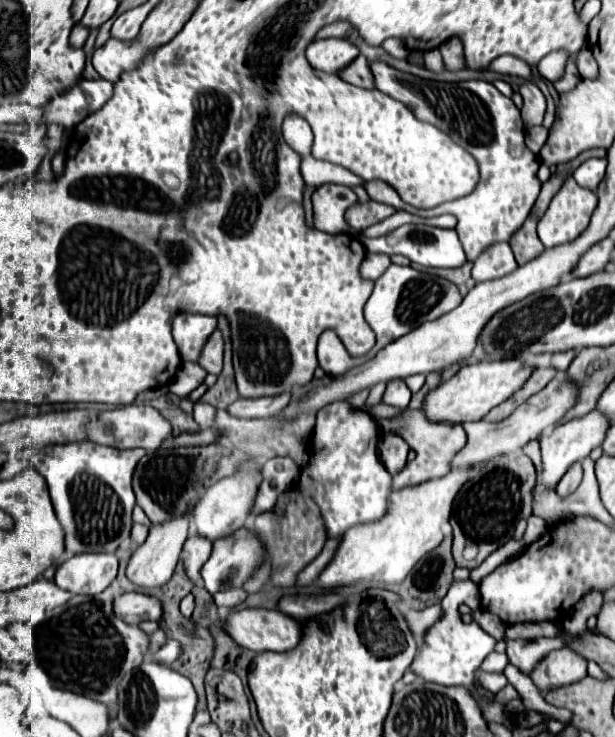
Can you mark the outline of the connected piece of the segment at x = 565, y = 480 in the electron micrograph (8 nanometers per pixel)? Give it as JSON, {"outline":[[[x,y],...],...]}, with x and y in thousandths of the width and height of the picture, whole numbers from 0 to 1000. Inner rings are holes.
{"outline":[[[937,627],[937,630],[930,630],[930,632],[924,635],[924,640],[914,646],[914,651],[911,651],[907,659],[904,659],[904,668],[907,668],[911,673],[924,673],[927,668],[933,668],[933,665],[940,662],[943,651],[946,651],[946,627]]]}

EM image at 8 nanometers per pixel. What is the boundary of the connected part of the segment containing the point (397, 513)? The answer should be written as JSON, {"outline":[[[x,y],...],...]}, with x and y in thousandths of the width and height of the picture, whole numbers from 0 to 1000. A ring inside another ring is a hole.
{"outline":[[[771,632],[735,635],[712,651],[693,651],[689,657],[676,657],[670,662],[641,665],[631,673],[631,692],[618,706],[572,714],[559,725],[543,760],[530,768],[514,792],[524,798],[566,795],[585,787],[650,792],[673,765],[719,735],[719,711],[732,706],[738,676],[764,651],[764,638],[771,638]]]}

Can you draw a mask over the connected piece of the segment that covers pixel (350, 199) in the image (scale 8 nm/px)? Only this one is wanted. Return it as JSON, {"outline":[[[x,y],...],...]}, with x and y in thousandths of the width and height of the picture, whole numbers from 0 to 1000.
{"outline":[[[527,250],[507,263],[511,280],[511,307],[533,318],[566,315],[559,288],[579,277],[579,263],[572,255],[556,250]]]}

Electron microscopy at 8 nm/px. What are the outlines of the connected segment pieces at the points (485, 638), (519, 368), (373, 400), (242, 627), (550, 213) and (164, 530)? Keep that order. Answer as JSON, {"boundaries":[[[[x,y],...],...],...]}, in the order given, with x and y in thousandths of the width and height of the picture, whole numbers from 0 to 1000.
{"boundaries":[[[[767,787],[754,790],[738,790],[722,814],[715,817],[719,822],[719,836],[693,855],[689,871],[683,877],[683,885],[676,887],[673,898],[667,901],[667,909],[683,917],[689,925],[706,925],[719,931],[764,931],[771,923],[771,912],[780,906],[784,896],[803,882],[807,868],[790,860],[777,844],[754,847],[745,830],[745,822],[751,814],[777,814],[777,798]]],[[[784,488],[777,494],[754,494],[728,518],[719,518],[715,524],[709,524],[706,529],[699,529],[689,537],[686,556],[689,556],[693,567],[706,575],[712,575],[712,573],[732,573],[732,575],[777,573],[803,551],[810,551],[826,537],[833,537],[852,521],[852,516],[859,516],[859,510],[865,507],[865,499],[868,497],[852,494],[846,488],[813,488],[813,494]]],[[[611,521],[605,529],[602,529],[602,537],[595,543],[595,548],[585,554],[589,559],[598,559],[598,554],[611,551],[611,548],[621,548],[621,535],[624,535],[624,524],[628,521]]],[[[400,825],[384,828],[364,836],[364,855],[367,860],[393,879],[403,879],[410,885],[465,885],[481,879],[488,863],[491,863],[491,847],[452,828],[433,828],[433,825]]],[[[924,239],[898,269],[888,290],[875,301],[875,320],[881,331],[888,336],[898,336],[943,320],[956,309],[969,277],[969,263],[956,255],[940,252],[937,244]]],[[[306,697],[293,700],[286,706],[273,706],[267,711],[247,714],[237,735],[218,746],[218,752],[205,768],[208,787],[231,798],[267,795],[283,779],[283,771],[293,760],[293,749],[296,749],[296,738],[302,735],[302,727],[306,727]]]]}

